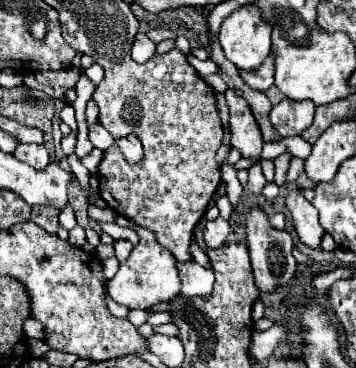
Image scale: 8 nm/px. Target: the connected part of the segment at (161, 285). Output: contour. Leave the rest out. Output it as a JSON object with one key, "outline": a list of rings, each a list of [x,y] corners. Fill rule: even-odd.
{"outline":[[[116,214],[115,223],[136,231],[140,235],[140,243],[132,249],[130,257],[120,263],[118,273],[106,283],[108,295],[116,303],[122,303],[128,309],[148,309],[160,301],[168,301],[174,295],[178,295],[180,293],[180,277],[178,277],[174,255],[156,243],[156,235],[152,231],[138,227],[132,220]]]}

